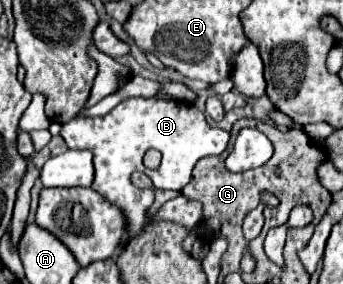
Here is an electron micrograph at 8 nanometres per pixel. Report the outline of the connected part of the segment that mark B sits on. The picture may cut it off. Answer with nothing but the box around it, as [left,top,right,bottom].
[60,97,230,247]

